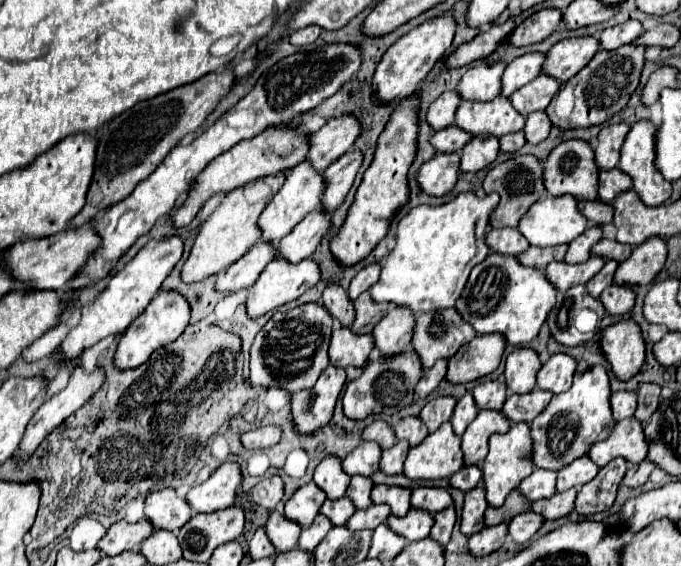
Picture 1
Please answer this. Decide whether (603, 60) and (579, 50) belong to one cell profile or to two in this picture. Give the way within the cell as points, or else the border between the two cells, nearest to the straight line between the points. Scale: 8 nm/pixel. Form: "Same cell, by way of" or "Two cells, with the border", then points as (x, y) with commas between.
Two cells, with the border (563, 84), (586, 67), (592, 60), (592, 57), (598, 52), (598, 49), (601, 48)

